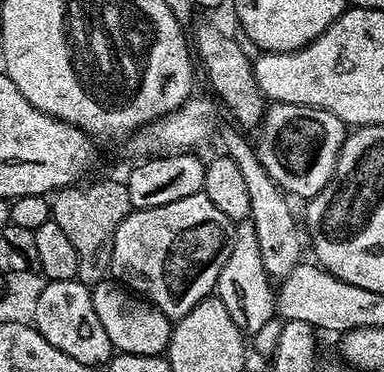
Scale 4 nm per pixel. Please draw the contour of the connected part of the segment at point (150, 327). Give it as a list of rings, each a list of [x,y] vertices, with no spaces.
[[[112,278],[100,280],[99,283],[92,285],[91,291],[95,314],[103,330],[107,330],[107,338],[111,338],[118,353],[160,356],[168,349],[173,324],[155,305]]]

